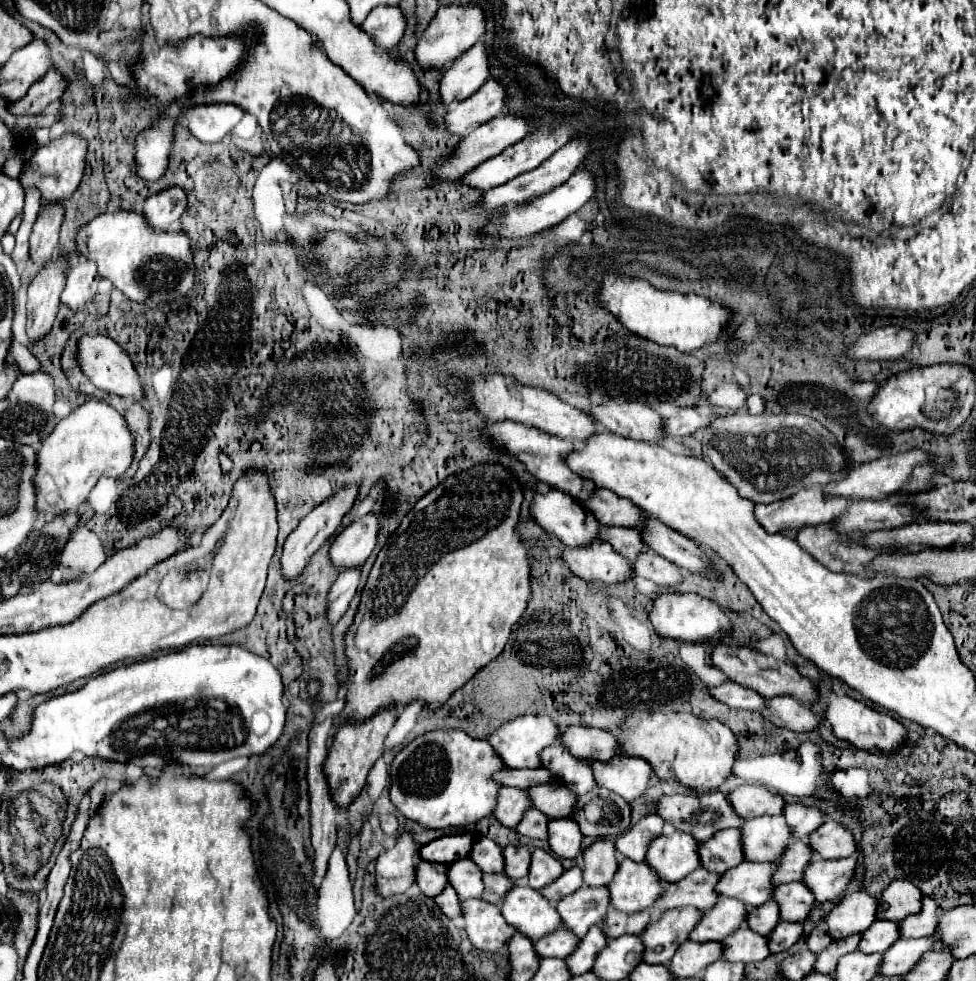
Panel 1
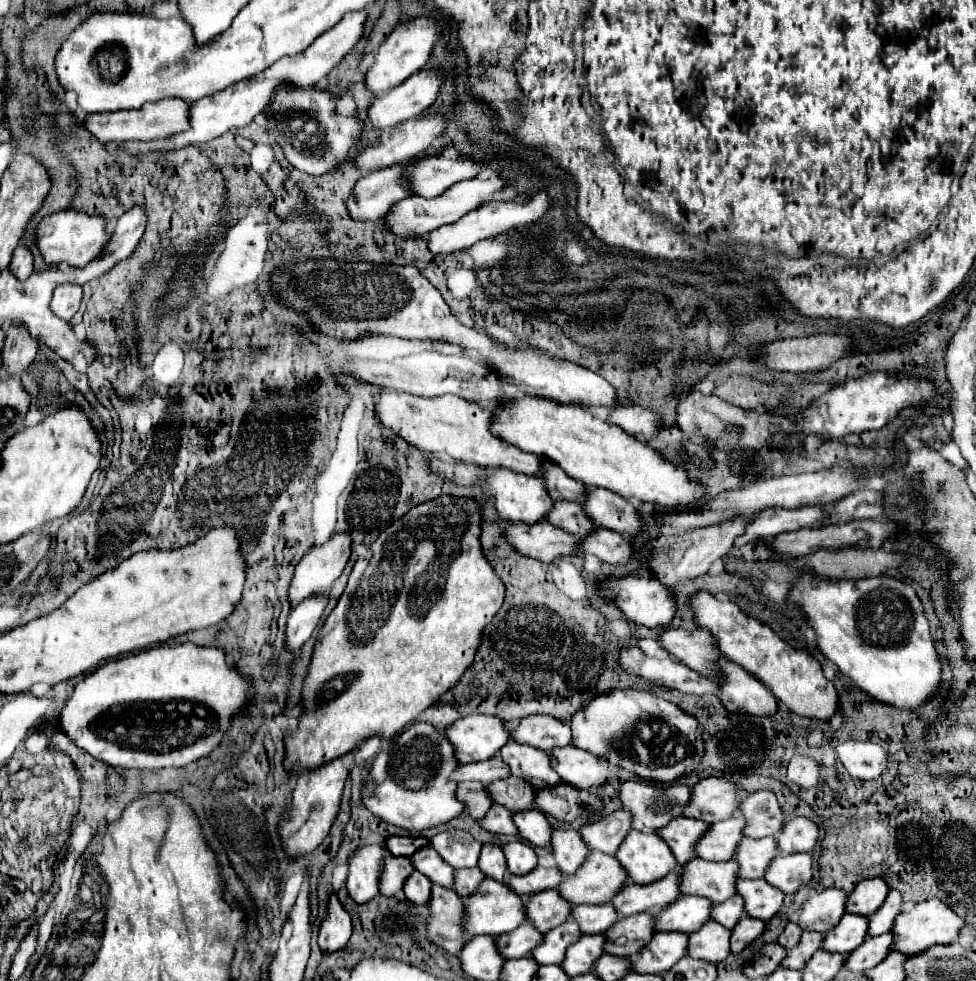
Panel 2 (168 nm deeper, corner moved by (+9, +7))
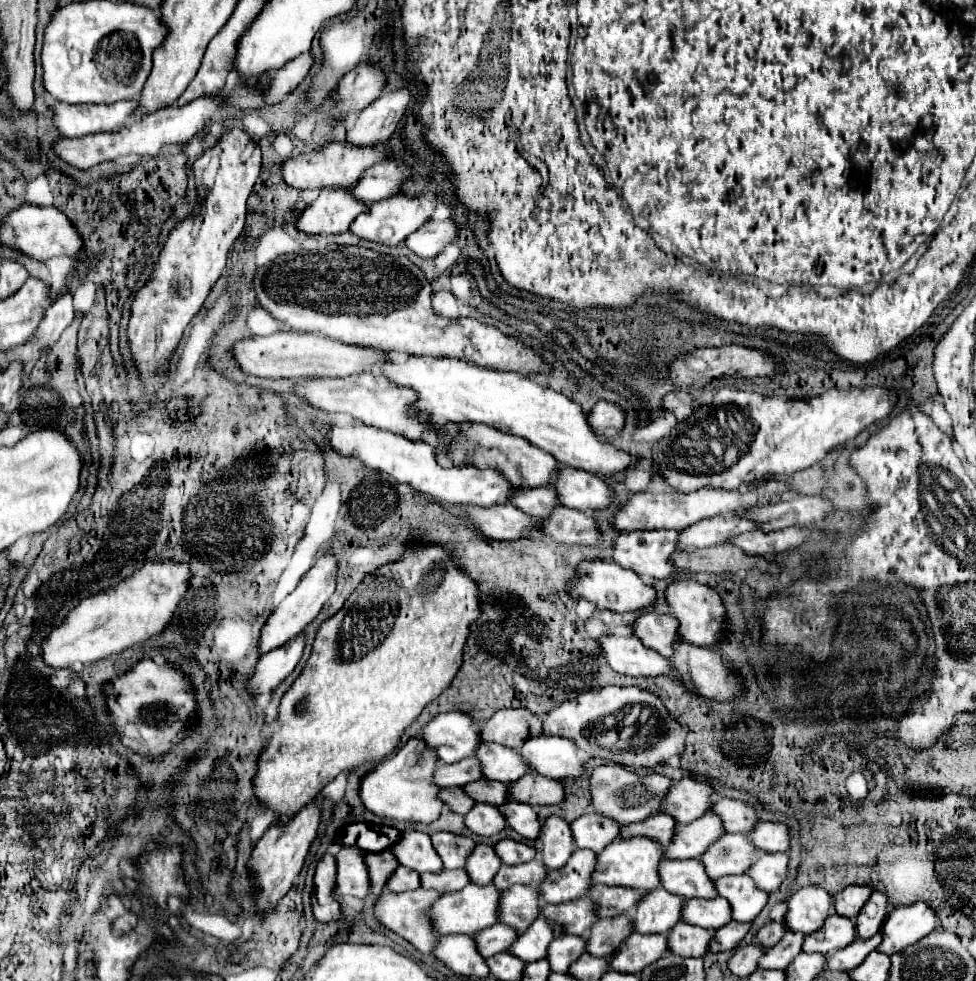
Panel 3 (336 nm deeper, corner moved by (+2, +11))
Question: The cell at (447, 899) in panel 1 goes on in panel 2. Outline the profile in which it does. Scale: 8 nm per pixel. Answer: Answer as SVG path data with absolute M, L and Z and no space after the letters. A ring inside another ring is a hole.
M412 872L408 882L404 884L404 896L412 904L428 904L428 898L432 896L432 882L428 882L428 878L424 878L424 874Z

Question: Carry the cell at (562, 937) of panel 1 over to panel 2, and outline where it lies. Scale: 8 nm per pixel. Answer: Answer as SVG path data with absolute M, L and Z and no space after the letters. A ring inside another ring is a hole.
M524 922L524 926L498 936L498 950L504 958L524 958L530 956L536 946L540 946L540 938L544 938L544 934L540 934L532 922Z

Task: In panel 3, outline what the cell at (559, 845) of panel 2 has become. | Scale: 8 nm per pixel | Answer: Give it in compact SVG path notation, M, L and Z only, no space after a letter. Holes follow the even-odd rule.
M549 816L541 824L539 840L543 844L543 848L541 848L541 852L543 852L543 864L549 870L565 866L565 862L569 860L569 856L575 850L575 842L573 842L571 828L559 816Z

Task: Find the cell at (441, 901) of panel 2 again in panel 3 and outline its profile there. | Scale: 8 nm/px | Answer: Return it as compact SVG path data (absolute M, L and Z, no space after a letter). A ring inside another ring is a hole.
M383 890L373 906L373 914L377 918L377 922L381 926L385 926L387 930L399 934L401 938L405 938L409 944L413 944L421 954L431 954L435 940L439 938L431 926L431 920L427 916L427 910L431 908L431 904L439 898L439 892L435 890L411 890L411 892L403 892L403 894L395 894L391 890Z

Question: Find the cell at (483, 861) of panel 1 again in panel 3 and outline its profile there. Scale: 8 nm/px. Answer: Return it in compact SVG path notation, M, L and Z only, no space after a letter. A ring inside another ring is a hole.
M437 832L431 834L431 844L435 846L435 852L441 856L445 868L463 868L469 852L473 850L475 842L465 836L449 834L449 832Z

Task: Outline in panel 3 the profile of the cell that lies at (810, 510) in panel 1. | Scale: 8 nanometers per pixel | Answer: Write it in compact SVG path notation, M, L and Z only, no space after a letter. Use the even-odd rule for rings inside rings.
M675 530L621 532L613 544L613 560L637 572L645 580L659 580L673 574L669 556L675 552Z

